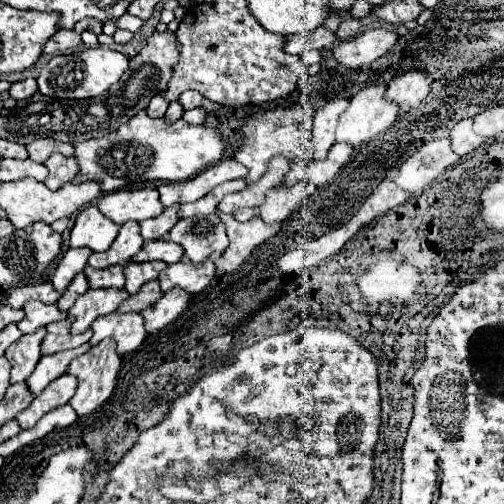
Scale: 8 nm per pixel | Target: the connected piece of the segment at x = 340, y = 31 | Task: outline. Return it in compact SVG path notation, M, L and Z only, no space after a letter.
M344 21L336 29L336 37L338 37L338 41L346 41L352 35L356 35L360 29L362 29L362 23L358 23L358 21Z

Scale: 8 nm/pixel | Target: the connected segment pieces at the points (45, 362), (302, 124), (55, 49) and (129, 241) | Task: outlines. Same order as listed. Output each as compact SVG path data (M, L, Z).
M84 343L84 345L76 347L76 349L58 351L58 353L52 353L52 355L44 355L44 357L40 357L38 365L34 367L34 371L30 373L30 377L26 379L30 391L32 391L34 395L40 395L42 389L44 389L50 381L54 381L54 379L58 379L60 375L66 373L70 361L72 361L78 353L86 353L88 349L90 349L90 343Z
M302 97L290 107L278 107L278 109L268 109L248 115L244 119L244 125L236 131L238 135L244 135L244 143L234 153L234 159L244 167L248 167L248 181L260 179L262 173L266 171L266 163L274 155L286 155L288 159L308 159L312 155L312 147L310 147L312 117L314 117L314 109L306 97Z
M56 31L48 41L46 41L46 45L44 45L44 53L52 53L52 55L56 55L56 53L64 53L64 51L70 51L70 49L74 49L74 47L80 47L82 45L82 39L80 39L80 35L76 33L76 31Z
M126 221L126 225L120 227L120 233L114 239L112 247L108 247L102 253L92 253L88 265L92 265L94 269L124 265L142 249L142 243L144 239L140 235L140 225L136 221Z

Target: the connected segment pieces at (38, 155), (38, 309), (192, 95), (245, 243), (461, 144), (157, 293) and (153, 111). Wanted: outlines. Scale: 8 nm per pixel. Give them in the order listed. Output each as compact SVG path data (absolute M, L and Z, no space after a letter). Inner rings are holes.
M36 139L28 143L26 149L28 149L28 157L36 163L44 163L50 153L62 153L66 157L74 155L74 147L70 143L60 143L54 139Z
M28 301L24 305L24 313L26 313L26 317L22 321L18 321L18 329L22 333L34 333L38 327L66 319L66 313L62 313L56 305L48 305L42 301Z
M184 91L178 99L178 103L182 105L182 109L194 109L194 107L200 107L200 101L202 101L202 95L198 91Z
M218 213L222 223L226 225L230 245L222 253L220 259L216 259L218 273L232 273L240 269L240 265L250 257L252 249L256 249L260 243L264 243L268 237L276 235L280 231L280 223L264 223L258 215L252 217L246 223L238 223L232 219L232 215Z
M472 118L462 119L458 121L452 131L450 131L450 143L452 143L452 151L456 153L470 153L476 147L480 147L484 143L484 138L474 133L472 129Z
M154 279L154 281L148 281L136 295L130 295L120 307L118 307L118 313L130 313L130 311L142 311L150 305L154 305L158 299L162 297L162 289L160 289L160 283Z
M160 93L160 95L156 95L156 97L150 101L146 113L156 119L156 117L164 117L166 109L168 109L168 103L166 103L166 99L164 99L164 93Z

